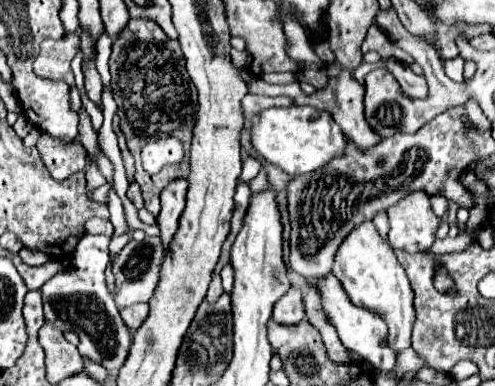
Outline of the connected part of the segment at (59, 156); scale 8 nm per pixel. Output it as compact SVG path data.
M42 134L36 144L42 154L42 162L56 180L66 180L70 174L86 168L86 150L76 140L70 146Z

